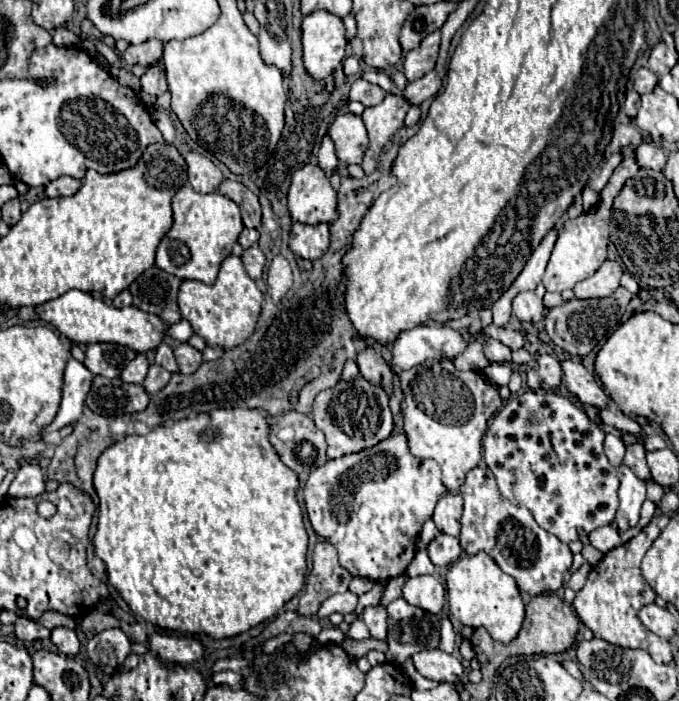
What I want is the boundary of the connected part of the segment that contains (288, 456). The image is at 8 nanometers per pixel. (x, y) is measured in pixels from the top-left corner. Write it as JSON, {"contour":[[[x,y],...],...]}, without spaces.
{"contour":[[[286,411],[284,415],[280,415],[272,425],[270,425],[270,435],[268,435],[272,447],[276,449],[280,461],[294,469],[294,473],[298,477],[306,477],[310,475],[310,471],[314,471],[316,467],[326,463],[326,441],[324,441],[324,433],[314,425],[314,419],[310,415],[298,413],[298,411]]]}

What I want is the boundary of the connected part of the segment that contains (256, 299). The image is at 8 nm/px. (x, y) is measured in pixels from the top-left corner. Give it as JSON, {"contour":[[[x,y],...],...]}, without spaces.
{"contour":[[[228,255],[222,261],[218,279],[214,285],[206,285],[202,281],[184,281],[178,293],[178,307],[184,319],[190,321],[196,335],[200,335],[210,347],[232,349],[244,343],[256,327],[260,317],[262,293],[256,283],[246,275],[240,257]]]}

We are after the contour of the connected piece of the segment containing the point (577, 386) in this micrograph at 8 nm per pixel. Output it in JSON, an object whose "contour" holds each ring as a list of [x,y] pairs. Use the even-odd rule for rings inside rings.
{"contour":[[[572,359],[562,361],[562,371],[564,379],[568,381],[570,393],[574,393],[580,403],[604,409],[610,403],[610,397],[604,393],[604,389],[598,385],[596,377],[584,369],[582,363],[576,363]]]}

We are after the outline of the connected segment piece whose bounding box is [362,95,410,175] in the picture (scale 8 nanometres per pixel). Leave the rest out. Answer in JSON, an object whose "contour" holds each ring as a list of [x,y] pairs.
{"contour":[[[386,95],[386,99],[380,105],[364,109],[362,121],[370,137],[370,147],[364,153],[364,161],[362,161],[362,169],[366,175],[374,173],[382,147],[390,141],[390,137],[396,131],[404,127],[404,117],[408,109],[410,105],[402,97],[396,97],[396,95]]]}

